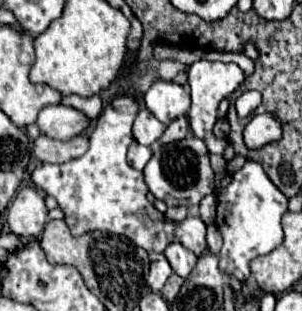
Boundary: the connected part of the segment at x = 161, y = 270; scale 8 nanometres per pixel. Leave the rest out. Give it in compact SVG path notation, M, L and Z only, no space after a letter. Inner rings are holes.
M167 260L151 262L151 272L149 272L149 278L147 278L149 288L153 292L159 292L171 274L173 274L173 270L171 270L171 266L169 266Z

